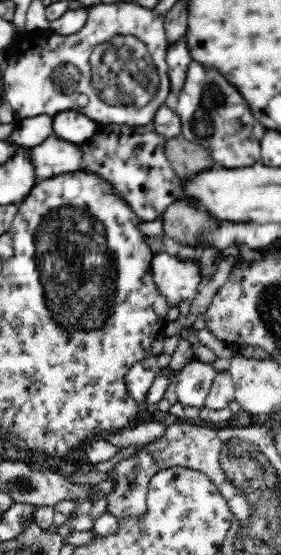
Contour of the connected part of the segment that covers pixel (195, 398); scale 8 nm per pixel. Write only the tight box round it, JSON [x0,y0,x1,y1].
[175,359,217,407]

